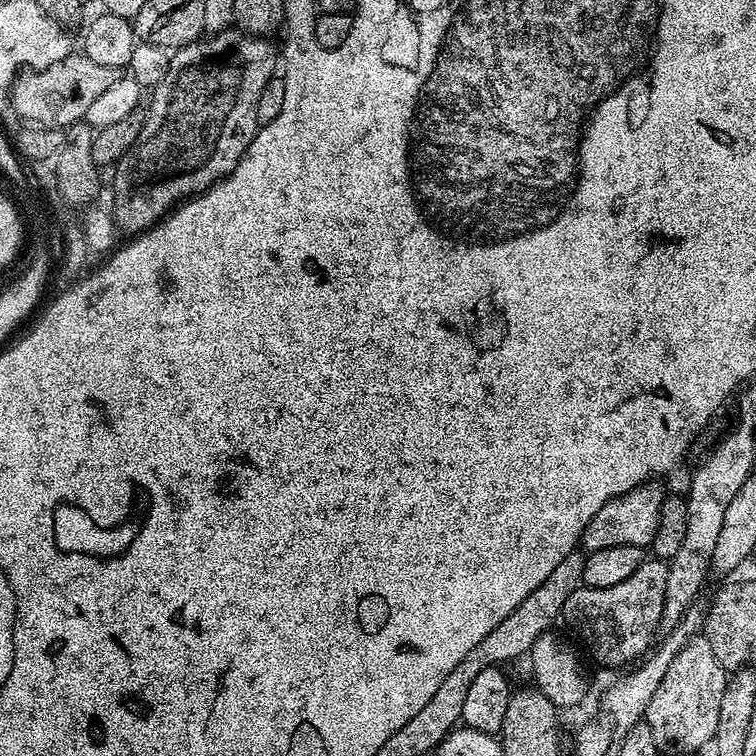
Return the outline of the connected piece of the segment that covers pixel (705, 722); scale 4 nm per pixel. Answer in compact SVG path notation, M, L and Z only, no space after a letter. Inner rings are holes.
M697 634L678 652L674 662L666 670L666 678L662 678L662 686L658 686L653 700L646 713L646 723L654 730L654 738L661 746L668 744L672 748L700 748L711 745L714 730L718 730L718 714L722 711L722 694L728 685L726 670L714 658L714 650L710 650L710 642L702 634Z

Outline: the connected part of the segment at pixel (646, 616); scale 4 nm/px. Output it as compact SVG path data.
M646 558L638 566L638 570L634 570L630 578L618 582L618 586L580 587L575 590L566 601L562 620L576 631L585 650L602 667L623 669L628 666L623 664L628 664L631 660L639 661L653 647L652 639L655 638L656 631L661 631L667 574L668 566L665 561Z

